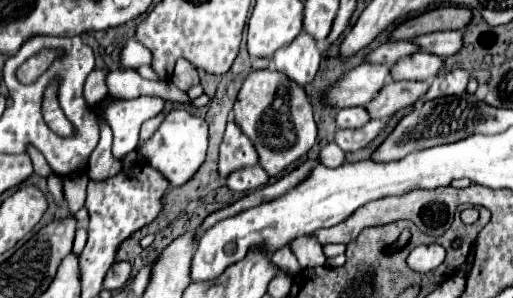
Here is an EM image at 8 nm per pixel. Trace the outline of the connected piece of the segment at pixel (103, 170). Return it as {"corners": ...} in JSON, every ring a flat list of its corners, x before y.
{"corners":[[100,120,100,142,90,154,88,176,92,180,106,180,116,176,120,170,122,162,118,158,112,158,112,130,104,120]]}

